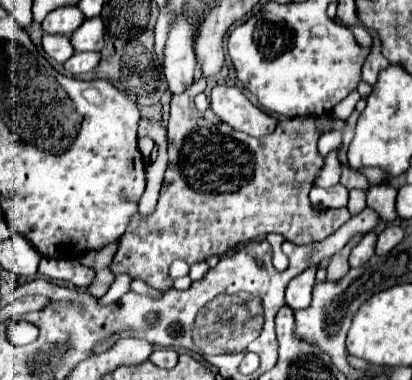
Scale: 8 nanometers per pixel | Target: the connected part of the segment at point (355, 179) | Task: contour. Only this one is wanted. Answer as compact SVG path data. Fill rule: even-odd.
M343 169L343 175L341 175L345 187L359 187L359 189L367 189L369 187L369 181L361 175L361 173L355 173L351 169Z

